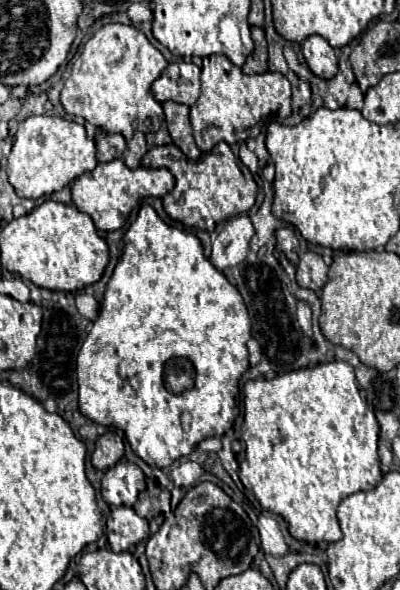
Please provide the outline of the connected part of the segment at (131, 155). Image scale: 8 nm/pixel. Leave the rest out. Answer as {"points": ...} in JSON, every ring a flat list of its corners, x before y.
{"points":[[135,133,131,137,131,141,127,143,127,149,125,149,125,155,123,155,123,161,129,169,137,169,141,165,141,159,143,155,147,153,147,143,145,143,145,135,143,133]]}

